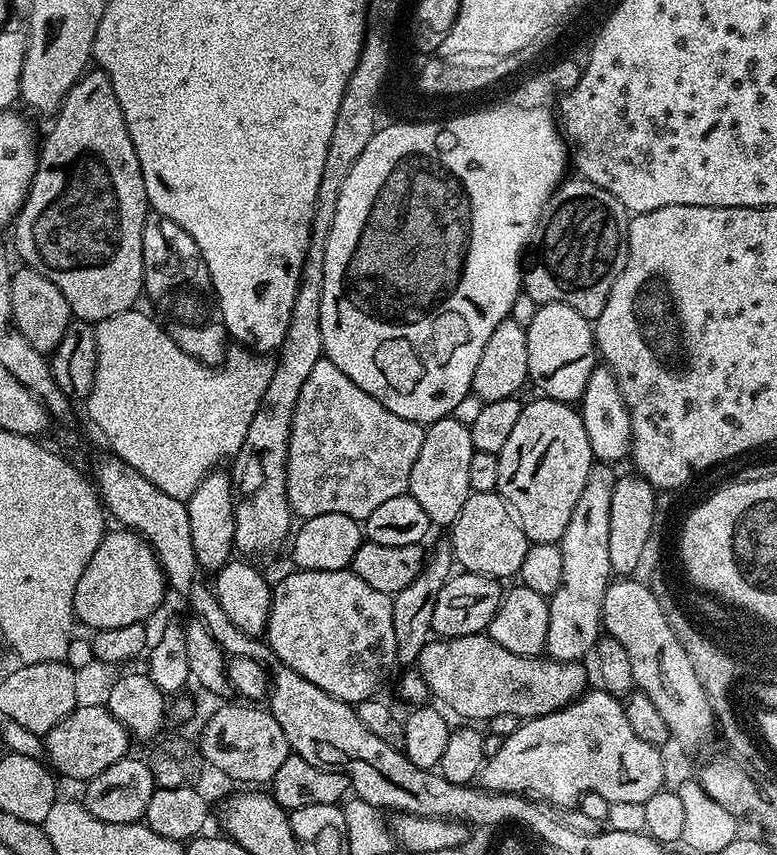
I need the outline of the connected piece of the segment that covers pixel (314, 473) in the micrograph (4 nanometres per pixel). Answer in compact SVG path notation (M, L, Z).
M321 358L314 362L314 370L302 385L302 394L294 406L294 418L288 443L286 466L286 490L288 501L297 517L307 518L318 514L346 514L355 520L364 521L377 506L389 498L398 498L408 491L410 470L422 450L425 425L398 418L398 414L386 410L366 390L362 390L334 362Z

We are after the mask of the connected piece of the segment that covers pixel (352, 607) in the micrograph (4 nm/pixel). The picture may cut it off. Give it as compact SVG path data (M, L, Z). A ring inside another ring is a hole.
M292 570L273 587L271 614L265 632L275 659L300 677L326 690L332 697L356 705L375 697L384 680L396 666L397 636L394 634L392 599L367 585L351 570Z

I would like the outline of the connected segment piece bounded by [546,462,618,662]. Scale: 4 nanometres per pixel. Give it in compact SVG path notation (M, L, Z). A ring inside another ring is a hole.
M603 462L593 467L582 494L578 494L578 506L570 514L570 526L566 526L566 534L558 542L562 550L562 582L548 600L550 626L546 634L546 652L553 660L583 661L602 636L604 595L614 576L609 557L610 498L618 476L612 471Z

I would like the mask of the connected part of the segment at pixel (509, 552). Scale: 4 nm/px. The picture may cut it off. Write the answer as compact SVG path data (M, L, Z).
M474 492L468 495L466 503L458 518L450 526L450 543L452 546L452 559L465 572L491 576L493 580L507 581L507 576L515 577L522 566L522 558L526 558L526 550L530 543L526 530L522 530L522 522L518 522L516 511L513 510L499 492Z

